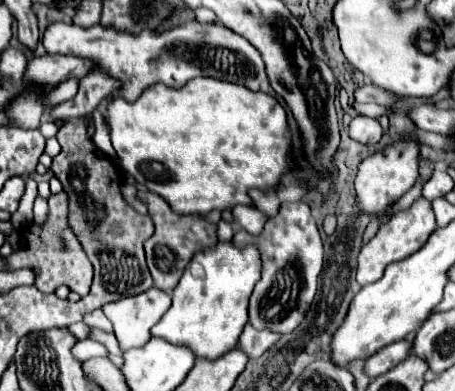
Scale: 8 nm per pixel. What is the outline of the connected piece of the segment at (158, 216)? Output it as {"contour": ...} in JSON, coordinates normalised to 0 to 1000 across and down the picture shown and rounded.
{"contour":[[[303,488],[299,504],[321,519],[325,529],[325,550],[338,565],[338,601],[316,621],[321,637],[321,668],[325,668],[325,688],[338,708],[338,734],[356,739],[356,744],[378,744],[400,698],[404,683],[418,673],[422,652],[448,632],[466,632],[479,611],[475,601],[475,575],[457,570],[444,550],[387,550],[369,519],[360,519],[360,509],[352,509],[352,499],[343,494],[325,494],[325,488]]]}

